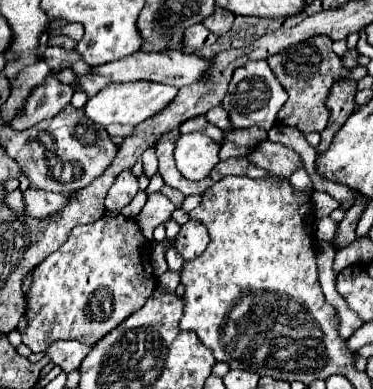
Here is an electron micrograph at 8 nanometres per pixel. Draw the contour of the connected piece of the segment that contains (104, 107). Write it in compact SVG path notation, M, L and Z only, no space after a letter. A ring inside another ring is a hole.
M145 80L127 82L127 84L111 84L103 88L101 92L97 92L93 98L89 98L83 112L89 120L101 126L109 126L109 124L133 124L135 126L155 116L157 112L161 112L177 96L177 92L179 88L175 86L165 86L159 82L145 82Z

